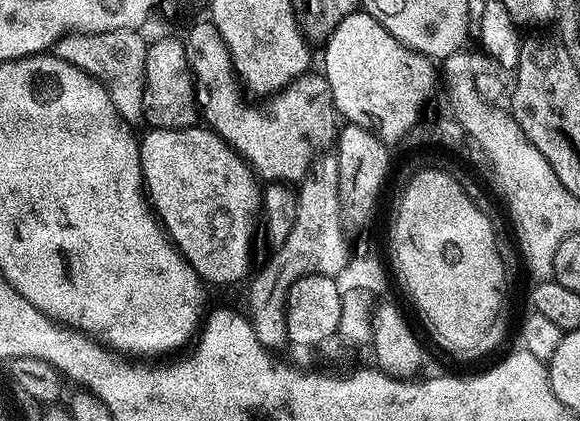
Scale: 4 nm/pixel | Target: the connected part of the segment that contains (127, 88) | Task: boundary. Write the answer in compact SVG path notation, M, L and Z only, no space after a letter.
M114 30L92 34L67 34L53 47L56 58L65 60L93 76L109 92L119 115L132 128L144 125L145 119L145 56L148 39L142 38L139 30Z

